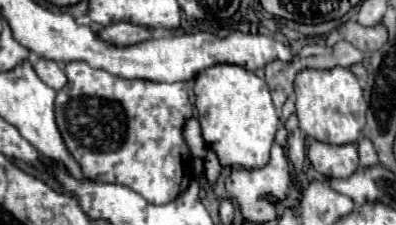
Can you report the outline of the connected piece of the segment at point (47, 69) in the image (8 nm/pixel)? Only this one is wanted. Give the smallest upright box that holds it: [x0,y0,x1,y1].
[35,59,67,91]

